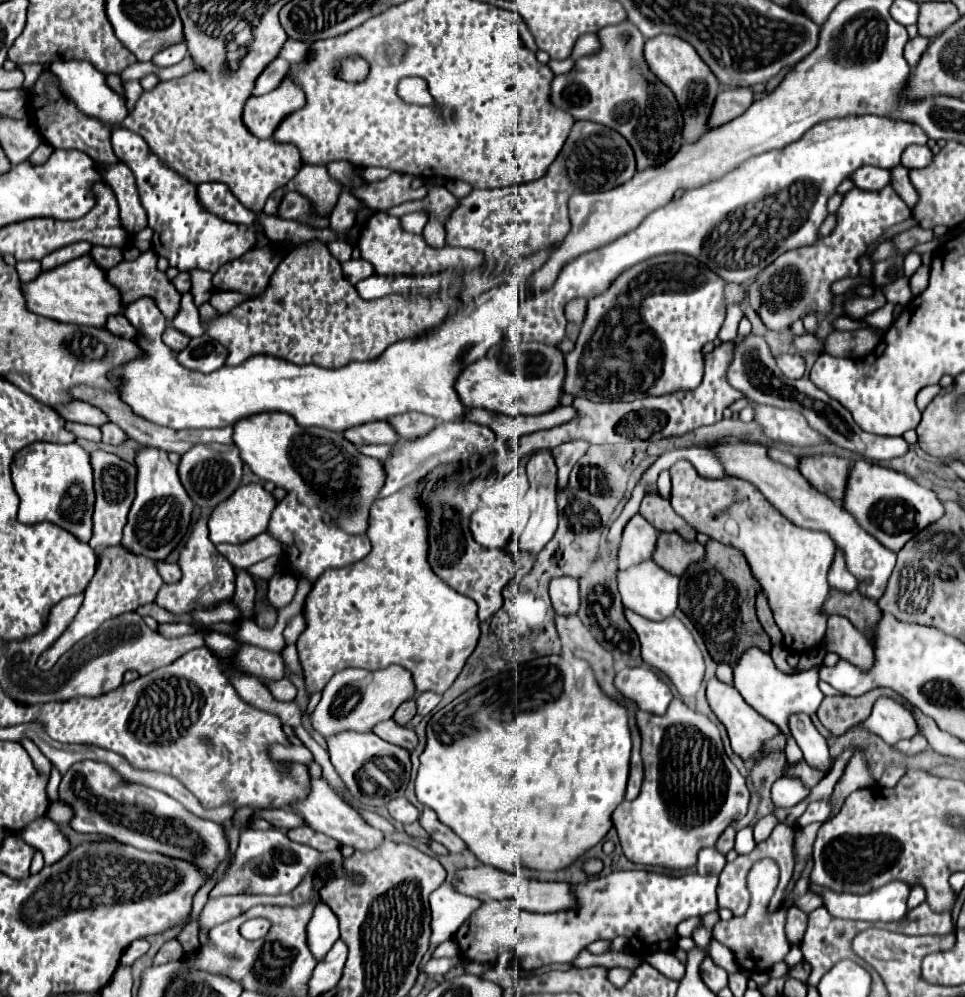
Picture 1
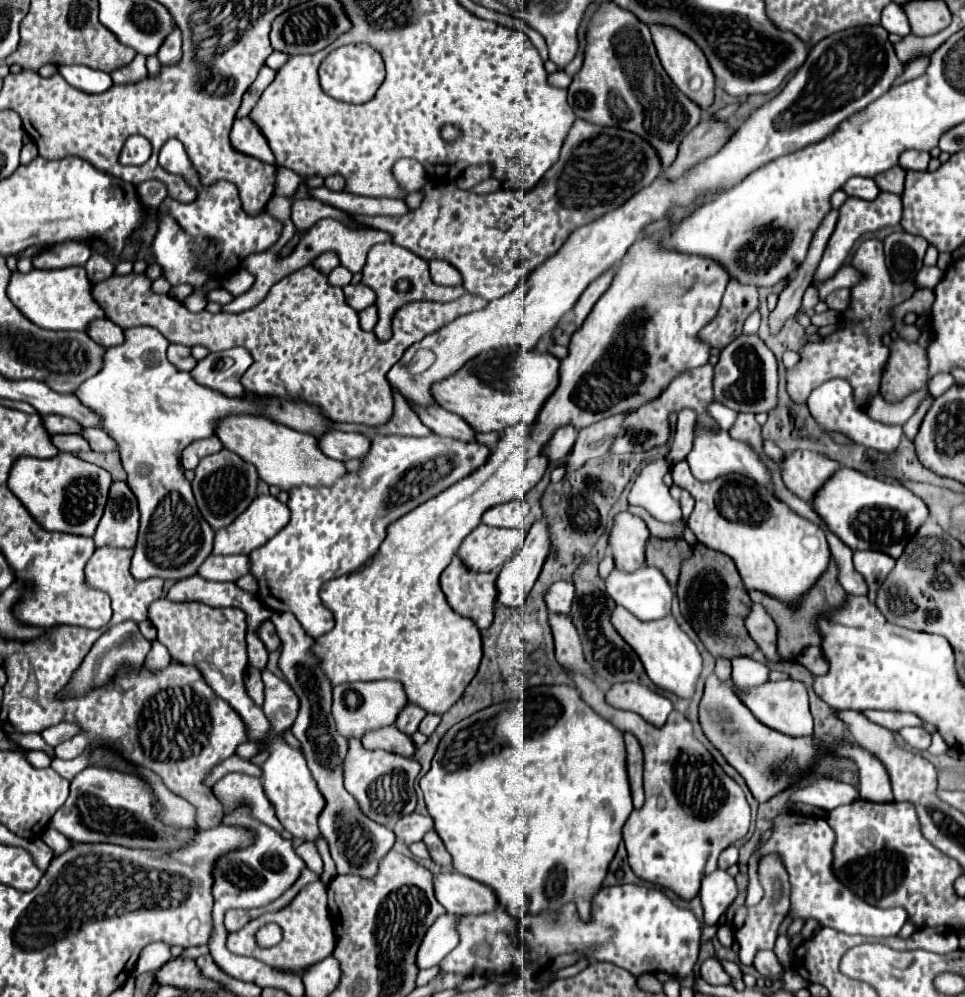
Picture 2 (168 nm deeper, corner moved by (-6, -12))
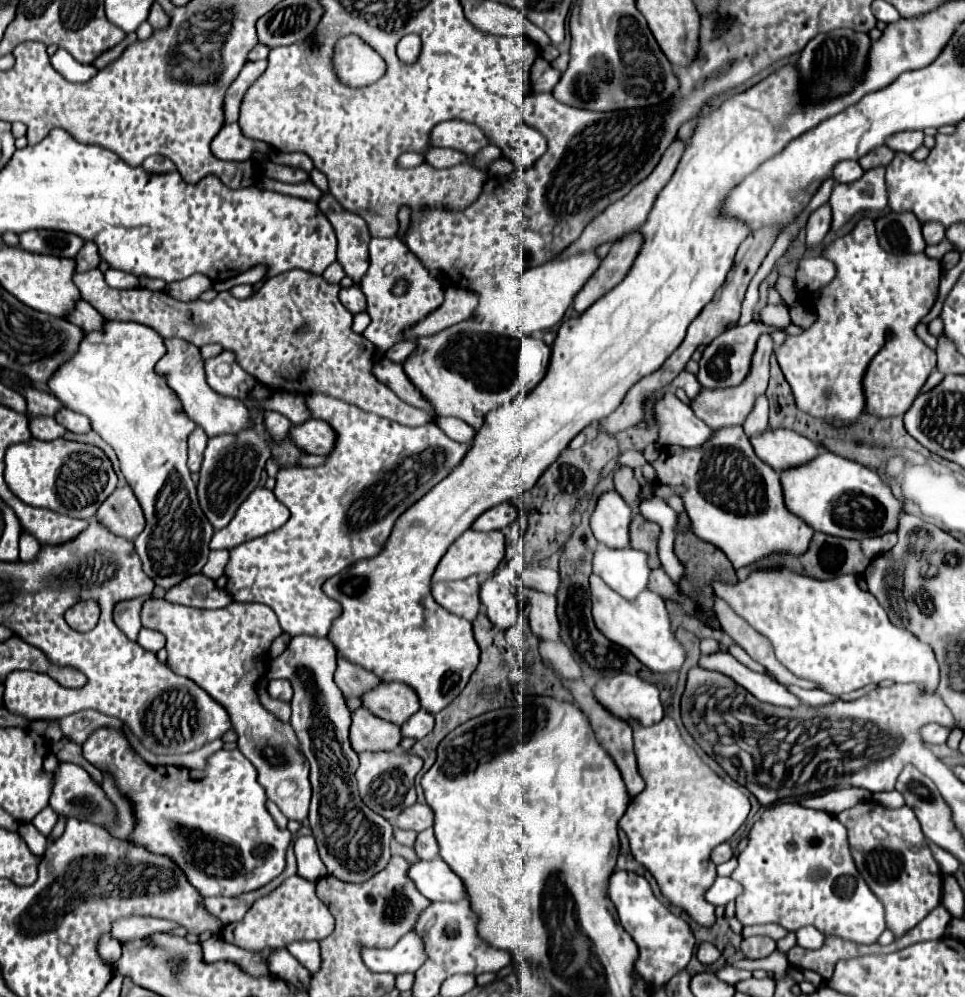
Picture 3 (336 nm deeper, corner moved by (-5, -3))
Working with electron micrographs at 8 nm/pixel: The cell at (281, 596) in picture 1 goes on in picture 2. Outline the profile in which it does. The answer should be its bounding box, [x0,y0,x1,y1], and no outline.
[270,614,396,878]

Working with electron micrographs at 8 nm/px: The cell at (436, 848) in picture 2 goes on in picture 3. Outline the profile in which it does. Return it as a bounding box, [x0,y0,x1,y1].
[415,829,439,859]

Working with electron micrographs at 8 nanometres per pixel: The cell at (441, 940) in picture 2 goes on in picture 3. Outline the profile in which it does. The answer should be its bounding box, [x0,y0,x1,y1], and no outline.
[361,931,427,973]

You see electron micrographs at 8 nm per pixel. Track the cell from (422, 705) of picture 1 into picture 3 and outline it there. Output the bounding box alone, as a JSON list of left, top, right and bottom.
[401,709,435,739]

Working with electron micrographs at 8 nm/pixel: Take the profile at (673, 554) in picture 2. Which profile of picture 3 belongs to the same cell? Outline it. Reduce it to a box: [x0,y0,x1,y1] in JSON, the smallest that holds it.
[631,515,661,569]

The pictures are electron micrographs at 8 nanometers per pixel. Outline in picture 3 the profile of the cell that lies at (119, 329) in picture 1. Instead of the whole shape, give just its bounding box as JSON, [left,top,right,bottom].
[67,301,105,333]

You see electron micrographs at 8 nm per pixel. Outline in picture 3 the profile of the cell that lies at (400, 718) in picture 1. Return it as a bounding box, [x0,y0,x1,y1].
[363,683,421,725]

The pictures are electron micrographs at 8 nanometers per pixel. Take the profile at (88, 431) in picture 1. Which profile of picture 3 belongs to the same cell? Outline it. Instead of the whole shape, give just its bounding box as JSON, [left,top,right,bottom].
[29,417,67,441]

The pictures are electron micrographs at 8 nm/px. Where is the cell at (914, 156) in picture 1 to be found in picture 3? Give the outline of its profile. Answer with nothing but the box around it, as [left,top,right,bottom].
[889,133,923,153]

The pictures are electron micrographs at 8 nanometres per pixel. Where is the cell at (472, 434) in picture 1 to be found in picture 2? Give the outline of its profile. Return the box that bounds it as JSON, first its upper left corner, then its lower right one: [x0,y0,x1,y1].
[248,434,490,638]

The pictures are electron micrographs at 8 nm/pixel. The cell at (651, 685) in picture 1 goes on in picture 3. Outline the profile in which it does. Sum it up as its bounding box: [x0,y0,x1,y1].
[595,673,663,725]

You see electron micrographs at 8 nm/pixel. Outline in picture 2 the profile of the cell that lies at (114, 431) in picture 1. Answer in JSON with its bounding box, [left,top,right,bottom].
[82,428,116,452]

